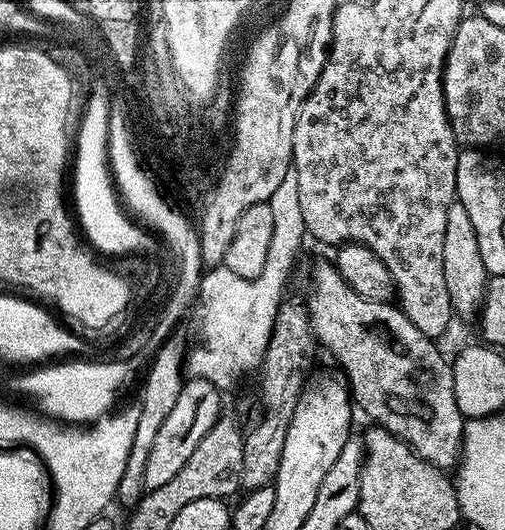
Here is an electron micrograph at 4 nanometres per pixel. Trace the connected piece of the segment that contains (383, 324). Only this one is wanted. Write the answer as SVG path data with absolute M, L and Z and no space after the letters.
M333 262L322 263L314 271L314 288L308 298L311 329L314 338L324 348L327 347L338 358L340 366L346 370L348 384L357 410L371 420L371 424L392 432L398 439L411 447L424 461L443 469L457 468L462 454L462 428L464 416L456 405L454 369L449 358L442 356L439 344L428 338L412 321L408 321L402 308L393 302L368 301L352 289L344 277L340 277Z

